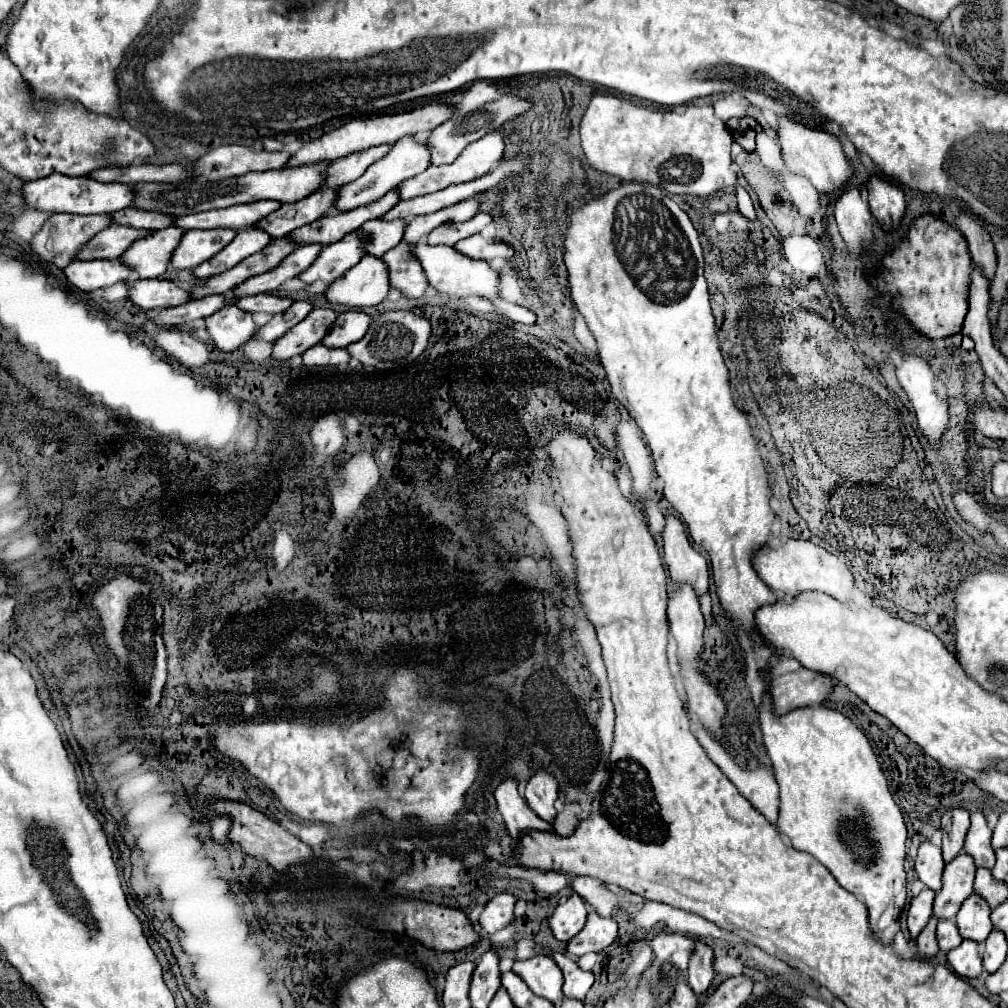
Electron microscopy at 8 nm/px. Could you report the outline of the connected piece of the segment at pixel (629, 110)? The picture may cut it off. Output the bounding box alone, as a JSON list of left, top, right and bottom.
[580,93,738,195]

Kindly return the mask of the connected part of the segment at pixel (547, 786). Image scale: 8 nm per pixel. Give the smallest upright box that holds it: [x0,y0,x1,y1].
[524,769,558,823]

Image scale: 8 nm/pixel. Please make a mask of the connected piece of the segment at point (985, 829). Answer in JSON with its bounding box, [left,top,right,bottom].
[964,811,994,869]

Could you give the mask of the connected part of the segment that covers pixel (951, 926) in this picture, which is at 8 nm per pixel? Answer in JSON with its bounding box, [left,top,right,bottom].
[936,919,962,953]

